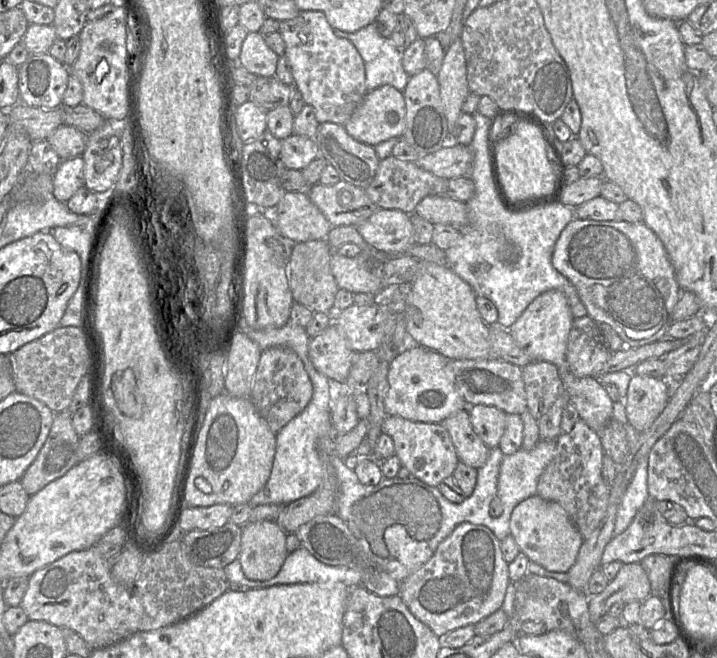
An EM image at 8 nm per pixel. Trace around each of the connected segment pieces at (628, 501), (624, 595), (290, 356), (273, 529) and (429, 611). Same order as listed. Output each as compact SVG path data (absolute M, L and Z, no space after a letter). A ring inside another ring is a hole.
M644 458L638 466L618 508L613 537L622 534L628 528L639 509L649 498L647 478L648 458Z
M623 564L603 592L589 597L590 619L595 624L615 603L644 601L651 594L651 584L641 564Z
M270 347L261 351L250 399L274 434L306 408L312 395L311 380L302 360L293 350L286 347Z
M276 521L247 522L242 526L238 560L248 579L267 581L277 575L288 555L286 535Z
M463 522L438 545L423 566L400 582L398 595L410 612L440 637L458 628L475 625L500 609L509 582L508 563L503 558L500 540L484 525Z

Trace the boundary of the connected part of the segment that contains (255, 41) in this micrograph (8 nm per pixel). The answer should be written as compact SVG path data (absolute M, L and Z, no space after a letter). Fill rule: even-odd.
M249 32L242 43L238 64L257 76L275 75L279 56L265 43L259 32Z

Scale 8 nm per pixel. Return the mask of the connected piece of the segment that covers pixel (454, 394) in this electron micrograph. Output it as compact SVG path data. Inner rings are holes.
M417 342L415 347L407 347L397 354L390 362L387 373L387 415L424 423L441 423L454 412L468 408L447 374L447 361L441 354Z

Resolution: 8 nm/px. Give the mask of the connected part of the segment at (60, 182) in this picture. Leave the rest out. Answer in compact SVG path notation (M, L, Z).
M83 157L62 160L53 175L53 184L55 198L66 203L79 188L85 186Z

